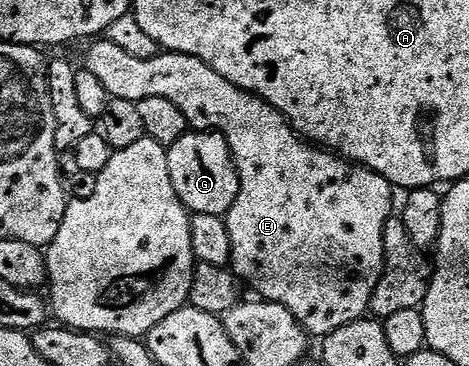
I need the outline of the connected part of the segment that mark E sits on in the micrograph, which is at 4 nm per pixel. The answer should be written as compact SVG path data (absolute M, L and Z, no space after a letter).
M106 40L93 41L89 46L92 47L84 54L83 69L94 72L111 97L134 103L146 100L146 96L174 100L193 131L224 135L240 177L240 194L226 215L232 249L230 269L243 285L245 282L253 286L265 302L282 304L317 340L369 313L372 293L384 266L382 232L386 220L394 214L394 187L386 179L305 140L270 103L230 84L226 76L218 76L194 56L157 52L152 58L135 58Z

